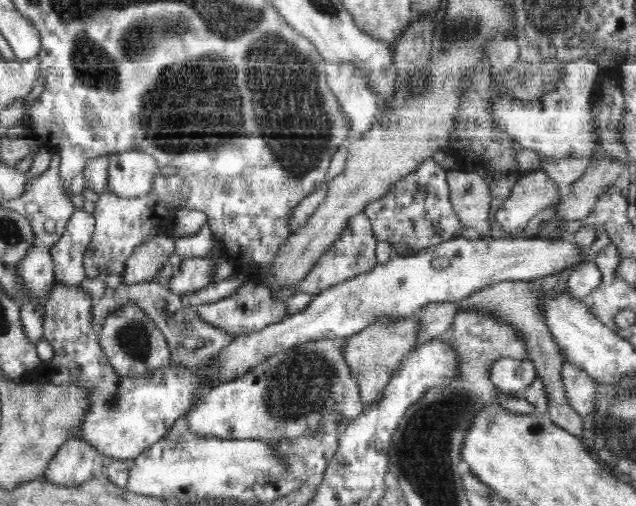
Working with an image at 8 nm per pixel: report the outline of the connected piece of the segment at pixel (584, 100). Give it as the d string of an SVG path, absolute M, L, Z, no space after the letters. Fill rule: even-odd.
M579 58L566 63L556 85L534 101L511 99L507 93L497 97L490 108L493 123L499 127L499 131L513 137L519 147L535 150L543 159L591 158L597 148L601 149L601 134L595 130L595 125L599 125L598 115L589 109L599 69L599 65L590 60Z

